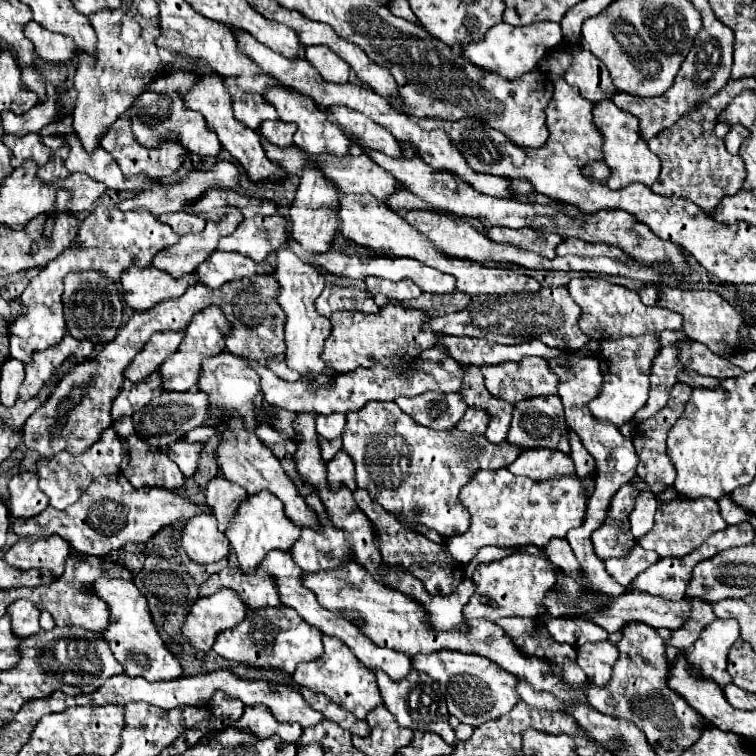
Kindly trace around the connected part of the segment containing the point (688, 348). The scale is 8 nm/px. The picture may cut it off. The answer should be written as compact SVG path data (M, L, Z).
M688 339L688 341L678 341L676 347L680 351L680 363L684 365L684 369L692 369L700 375L712 375L718 379L742 375L740 367L736 367L734 363L730 363L720 355L714 355L704 343Z

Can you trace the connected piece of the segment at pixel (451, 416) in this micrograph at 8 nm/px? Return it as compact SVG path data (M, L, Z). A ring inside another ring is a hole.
M424 393L424 397L398 397L396 405L416 423L436 431L450 431L464 417L468 407L458 393Z

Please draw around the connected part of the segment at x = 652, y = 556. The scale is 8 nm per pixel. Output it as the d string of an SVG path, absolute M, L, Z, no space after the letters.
M636 543L624 557L618 559L606 559L606 571L624 587L630 585L632 577L636 577L636 573L642 573L648 567L648 561L652 565L652 561L656 561L658 555L652 551L644 551L640 543Z

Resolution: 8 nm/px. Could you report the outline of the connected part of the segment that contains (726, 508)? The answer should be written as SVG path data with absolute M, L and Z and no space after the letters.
M730 495L722 497L718 501L718 505L720 505L720 513L722 513L724 521L728 521L728 525L736 525L740 521L748 521L750 519L750 515L744 513L744 509L740 509L738 505L734 505L734 501L730 501Z

